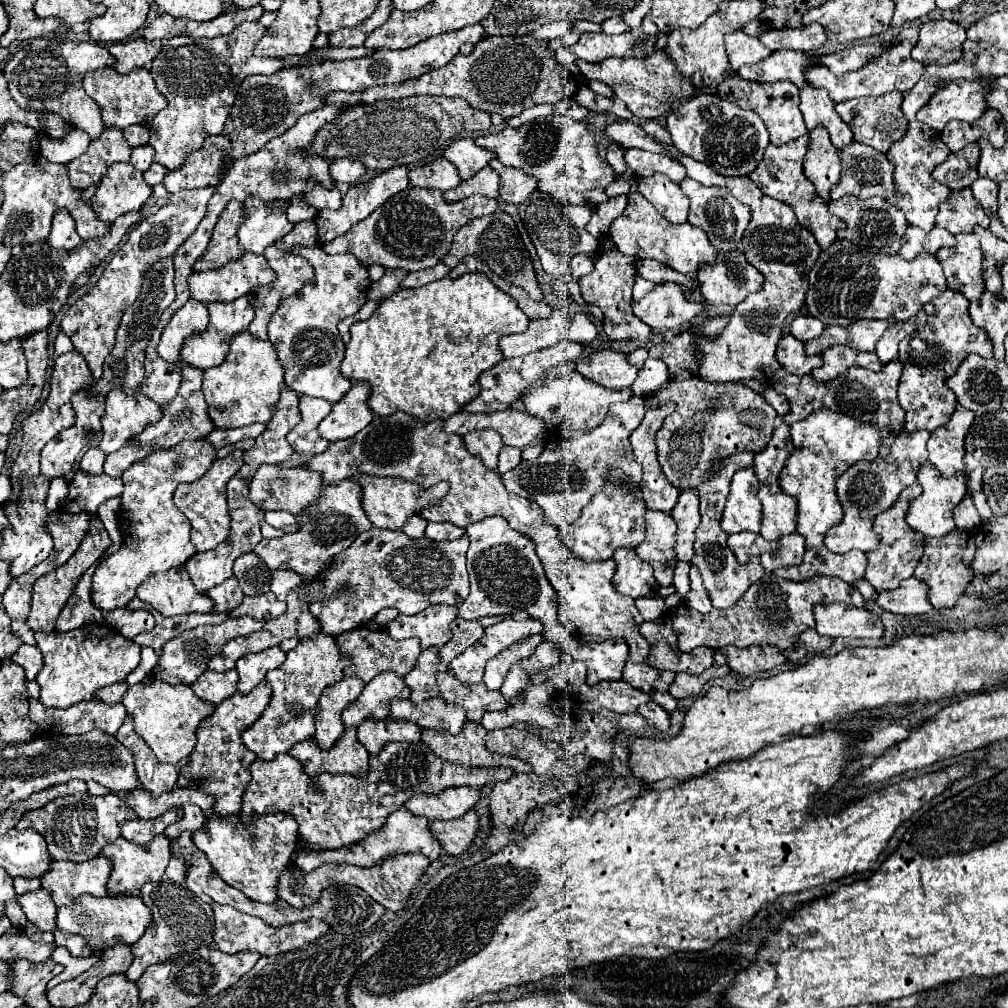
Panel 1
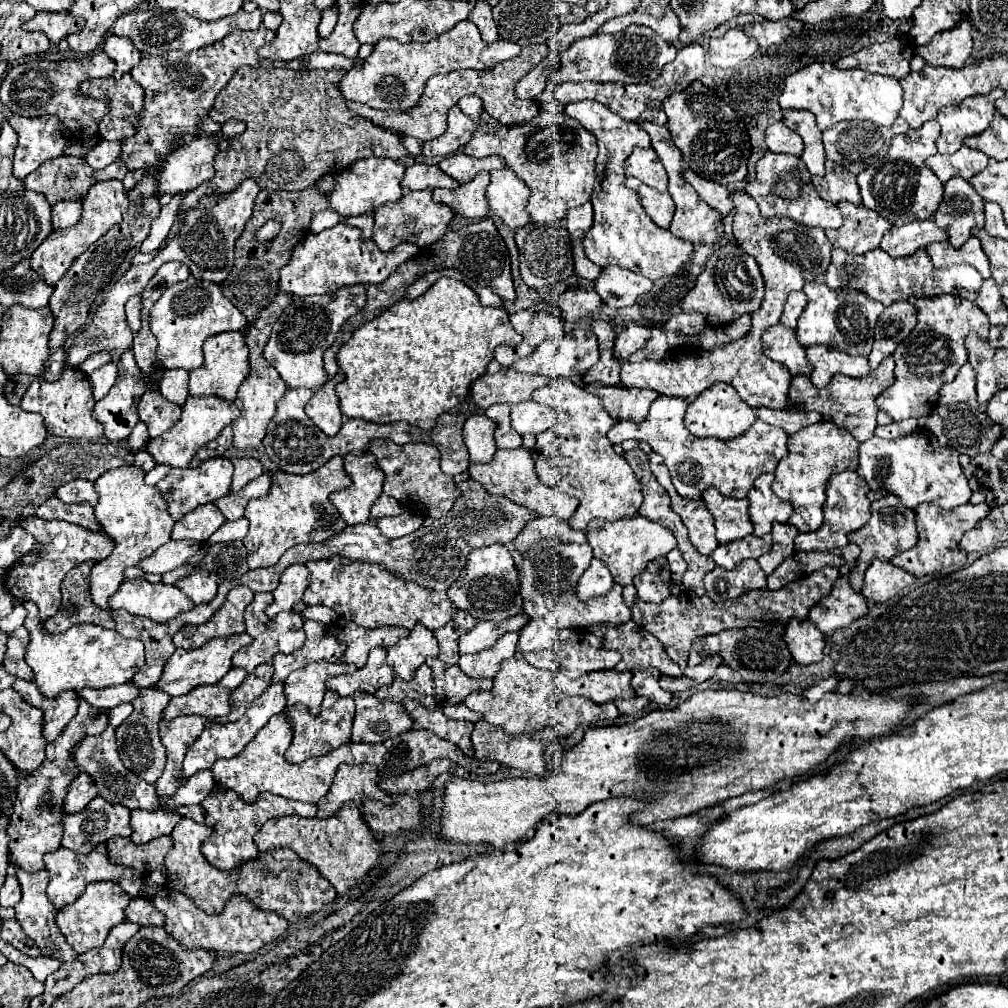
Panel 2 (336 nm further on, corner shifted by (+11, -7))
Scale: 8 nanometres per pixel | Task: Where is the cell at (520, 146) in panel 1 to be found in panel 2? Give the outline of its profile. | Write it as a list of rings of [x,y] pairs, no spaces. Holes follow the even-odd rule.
[[[478,96],[462,98],[458,102],[458,108],[479,125],[470,142],[464,146],[464,154],[474,158],[486,158],[492,154],[502,156],[508,168],[512,168],[516,176],[532,192],[526,212],[534,222],[538,224],[560,222],[564,220],[570,208],[582,206],[590,200],[592,186],[596,180],[594,160],[598,148],[596,138],[586,128],[582,128],[578,120],[570,116],[564,116],[562,120],[560,114],[550,114],[544,108],[540,108],[538,116],[534,116],[530,122],[518,126],[498,124],[494,130],[489,130],[480,117],[483,102],[478,100]]]

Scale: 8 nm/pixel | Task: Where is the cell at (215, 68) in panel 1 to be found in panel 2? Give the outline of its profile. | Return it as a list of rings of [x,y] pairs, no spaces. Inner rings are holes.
[[[264,26],[252,32],[234,32],[220,42],[214,42],[206,48],[198,48],[192,52],[168,52],[162,56],[146,56],[142,62],[132,68],[132,78],[142,86],[144,90],[144,102],[142,102],[142,112],[140,112],[140,126],[136,128],[136,134],[132,138],[122,140],[122,154],[120,160],[128,166],[128,170],[138,170],[146,168],[148,164],[158,164],[168,150],[170,142],[178,134],[192,134],[196,136],[196,124],[202,116],[208,114],[210,104],[214,102],[214,96],[222,90],[222,84],[230,80],[234,68],[242,64],[254,64],[254,66],[286,66],[292,70],[316,70],[316,68],[352,68],[352,60],[344,60],[344,56],[334,56],[328,52],[314,52],[306,58],[292,60],[292,62],[270,62],[262,60],[258,56],[258,48],[266,44],[266,40],[272,40],[272,32]]]

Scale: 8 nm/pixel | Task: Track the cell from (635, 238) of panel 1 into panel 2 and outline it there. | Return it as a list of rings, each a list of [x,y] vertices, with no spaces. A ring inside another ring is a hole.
[[[594,100],[566,104],[564,112],[576,118],[588,132],[592,132],[598,138],[600,150],[596,158],[596,184],[590,200],[594,206],[594,226],[582,240],[586,256],[602,268],[616,264],[620,268],[638,272],[650,280],[676,274],[678,268],[690,260],[692,244],[676,238],[670,230],[656,226],[646,216],[644,208],[638,204],[636,192],[624,186],[626,176],[622,176],[622,164],[626,156],[630,156],[632,148],[636,146],[648,148],[650,136],[646,136],[646,132],[638,124],[614,116],[614,112],[610,112],[604,104],[598,104]]]

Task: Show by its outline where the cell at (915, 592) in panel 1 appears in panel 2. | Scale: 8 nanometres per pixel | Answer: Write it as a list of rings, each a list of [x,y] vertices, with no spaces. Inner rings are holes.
[[[874,560],[872,566],[866,570],[862,594],[866,598],[872,598],[874,602],[886,602],[906,584],[914,583],[915,579],[912,574],[904,572],[902,568],[896,568],[892,562]]]

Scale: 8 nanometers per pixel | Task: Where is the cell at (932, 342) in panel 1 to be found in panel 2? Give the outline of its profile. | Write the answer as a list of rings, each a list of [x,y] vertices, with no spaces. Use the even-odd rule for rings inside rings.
[[[940,296],[910,302],[918,308],[918,324],[892,354],[896,362],[894,386],[878,396],[878,408],[886,410],[896,422],[930,414],[938,402],[938,392],[942,384],[954,380],[958,368],[968,360],[968,350],[964,346],[968,332],[976,330],[982,340],[988,340],[990,328],[988,316],[976,304],[964,298]]]

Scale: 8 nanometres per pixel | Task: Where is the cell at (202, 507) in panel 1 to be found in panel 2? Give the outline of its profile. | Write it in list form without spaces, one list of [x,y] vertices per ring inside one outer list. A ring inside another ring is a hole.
[[[210,458],[202,462],[198,468],[182,468],[182,470],[170,470],[164,480],[156,484],[162,498],[168,504],[168,512],[174,520],[180,520],[184,514],[192,512],[200,504],[214,502],[230,492],[230,480],[232,480],[232,462],[228,458]]]

